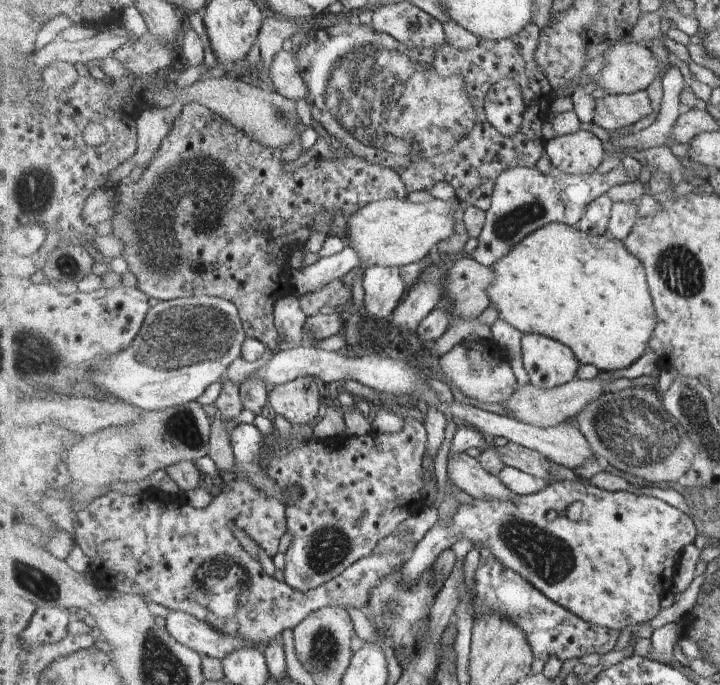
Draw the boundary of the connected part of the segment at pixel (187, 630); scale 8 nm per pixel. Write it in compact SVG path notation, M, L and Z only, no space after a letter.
M170 610L165 617L165 628L177 641L181 640L183 645L202 656L209 655L223 660L225 656L242 647L257 646L264 649L264 644L255 645L240 637L223 635L185 611Z

